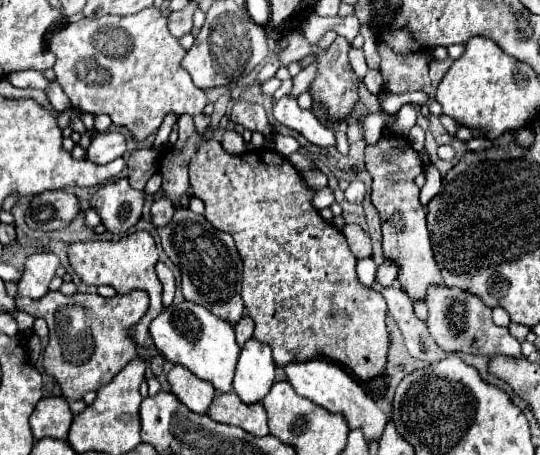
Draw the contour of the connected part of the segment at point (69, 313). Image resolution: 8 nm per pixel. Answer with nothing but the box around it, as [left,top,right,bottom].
[17,290,149,402]

